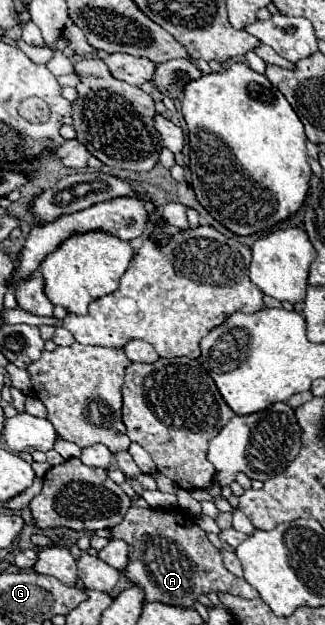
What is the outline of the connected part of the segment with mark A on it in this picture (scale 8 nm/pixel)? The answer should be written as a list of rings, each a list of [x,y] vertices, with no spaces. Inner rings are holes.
[[[132,505],[124,521],[116,527],[102,529],[96,535],[122,539],[130,545],[126,575],[132,583],[144,589],[146,601],[162,601],[178,607],[192,607],[200,593],[228,591],[238,597],[258,597],[244,579],[232,575],[222,565],[220,551],[206,539],[206,533],[196,525],[196,519],[184,509],[142,509]]]

